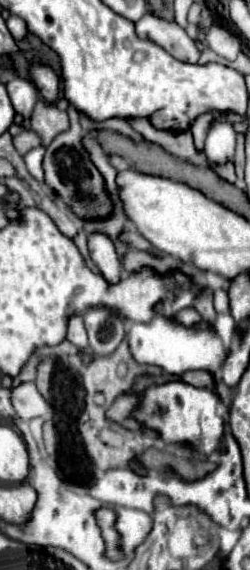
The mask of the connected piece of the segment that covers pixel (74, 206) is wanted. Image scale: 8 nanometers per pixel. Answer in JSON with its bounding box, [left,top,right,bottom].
[43,125,111,219]

